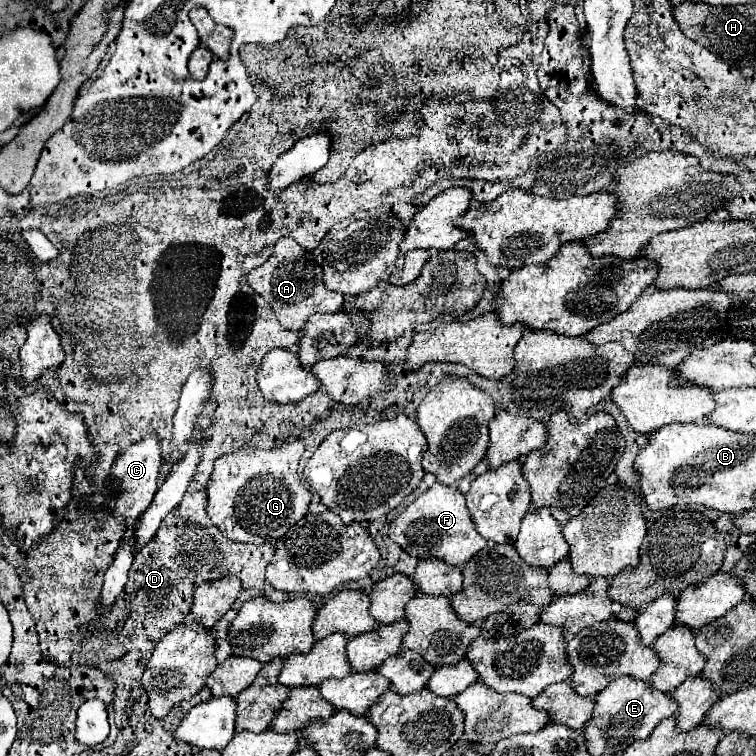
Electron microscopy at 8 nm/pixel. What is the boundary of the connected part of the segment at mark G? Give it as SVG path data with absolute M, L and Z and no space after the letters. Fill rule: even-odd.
M289 439L281 447L267 449L267 451L251 451L249 447L235 451L233 455L223 455L215 461L215 469L211 473L209 485L207 485L207 515L211 521L219 527L225 537L239 543L275 543L273 539L285 535L285 527L293 527L309 507L311 493L301 485L301 479L297 475L297 463L303 455L303 443ZM265 529L273 529L275 533L269 535Z

